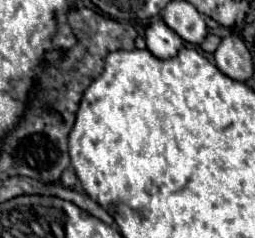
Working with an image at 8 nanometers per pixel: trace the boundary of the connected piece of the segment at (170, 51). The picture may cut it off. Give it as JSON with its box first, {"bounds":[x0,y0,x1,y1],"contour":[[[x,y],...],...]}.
{"bounds":[145,19,183,59],"contour":[[[161,19],[147,27],[145,41],[147,41],[147,49],[161,59],[175,57],[183,47],[181,37],[177,37],[177,33],[173,33],[173,29],[169,29]]]}

